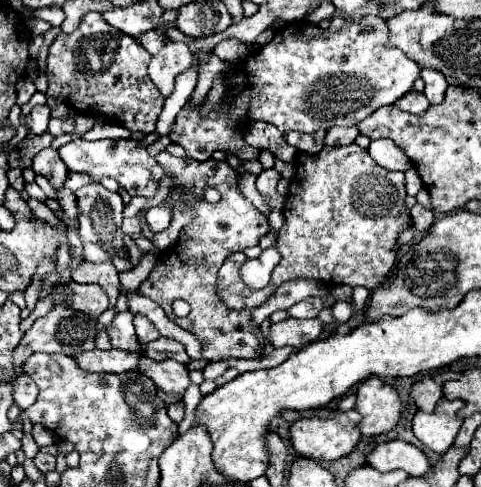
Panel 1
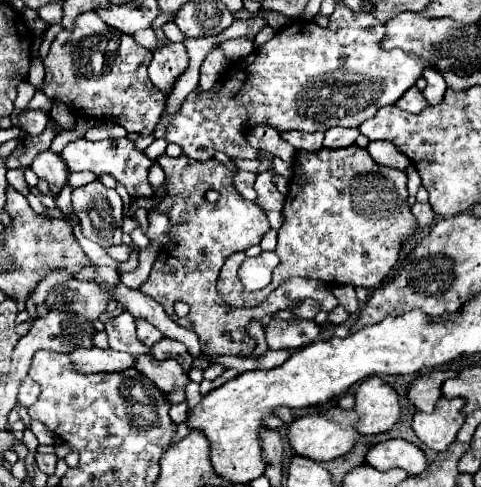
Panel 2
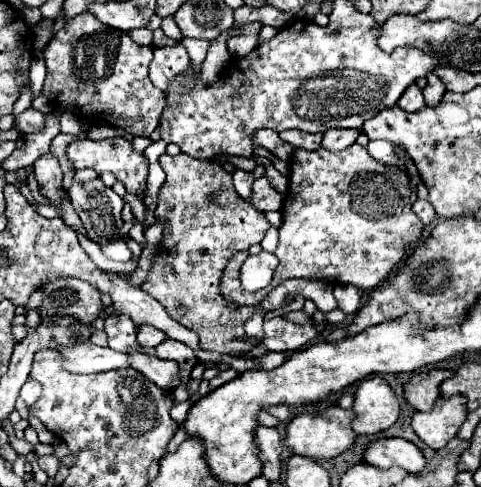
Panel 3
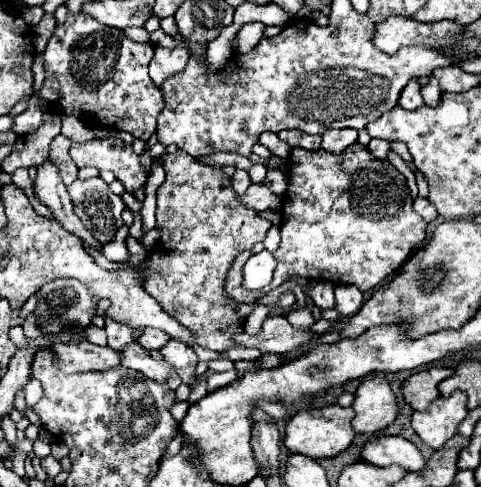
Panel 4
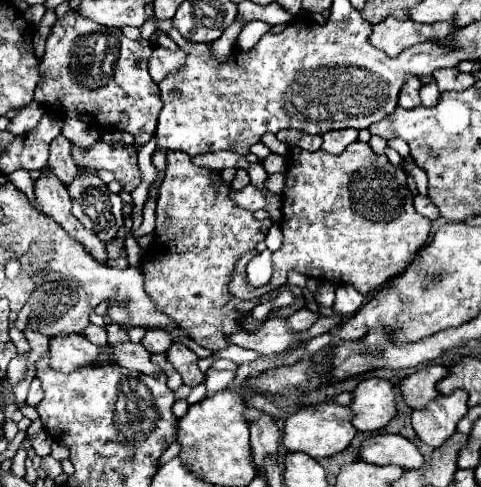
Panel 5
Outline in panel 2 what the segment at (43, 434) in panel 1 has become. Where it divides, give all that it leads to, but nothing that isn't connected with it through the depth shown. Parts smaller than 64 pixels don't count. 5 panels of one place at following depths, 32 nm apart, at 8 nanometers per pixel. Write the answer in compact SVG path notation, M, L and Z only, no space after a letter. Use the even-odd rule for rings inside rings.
M37 420L31 421L31 430L40 445L54 445L56 442L56 435Z

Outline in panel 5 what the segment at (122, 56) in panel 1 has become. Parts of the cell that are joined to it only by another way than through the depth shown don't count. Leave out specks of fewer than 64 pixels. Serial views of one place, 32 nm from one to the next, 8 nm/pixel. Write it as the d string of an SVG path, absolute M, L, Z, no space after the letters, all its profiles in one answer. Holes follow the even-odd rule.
M68 12L64 20L58 20L46 42L46 54L40 64L42 82L36 88L34 98L48 110L62 116L80 118L96 130L124 130L130 132L138 144L146 144L156 132L156 120L162 108L160 90L148 74L148 60L154 46L146 40L128 40L120 28L108 28L94 20L80 16L78 12Z

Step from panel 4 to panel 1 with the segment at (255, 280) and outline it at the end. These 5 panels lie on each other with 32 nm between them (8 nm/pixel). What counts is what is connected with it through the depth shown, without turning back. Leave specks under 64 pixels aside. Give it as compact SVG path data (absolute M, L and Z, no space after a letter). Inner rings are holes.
M274 246L266 248L262 252L260 258L254 258L254 260L248 260L244 266L242 266L242 276L244 276L244 282L250 286L250 288L262 288L270 274L272 274L272 268L280 262L280 252Z

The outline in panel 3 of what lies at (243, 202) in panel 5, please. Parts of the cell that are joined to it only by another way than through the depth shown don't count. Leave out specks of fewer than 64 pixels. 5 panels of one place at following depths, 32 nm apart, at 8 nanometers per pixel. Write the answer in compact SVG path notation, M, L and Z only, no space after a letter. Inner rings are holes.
M266 174L260 176L260 178L254 182L252 192L254 192L254 198L252 198L250 202L252 202L256 208L260 208L260 210L264 210L264 212L268 212L268 210L282 210L284 196L278 194L278 192L272 188L272 184L270 184L270 180L268 180Z

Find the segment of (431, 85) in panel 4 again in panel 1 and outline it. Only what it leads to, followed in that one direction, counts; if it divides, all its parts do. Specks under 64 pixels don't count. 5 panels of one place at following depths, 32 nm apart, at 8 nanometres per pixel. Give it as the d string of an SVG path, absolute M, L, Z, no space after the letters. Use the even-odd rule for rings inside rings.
M420 72L420 78L424 80L426 88L424 88L424 96L430 100L430 104L442 104L444 100L444 92L448 88L448 82L444 80L444 76L440 76L440 72Z

